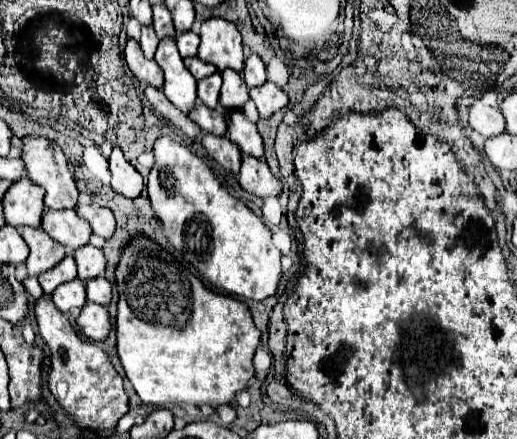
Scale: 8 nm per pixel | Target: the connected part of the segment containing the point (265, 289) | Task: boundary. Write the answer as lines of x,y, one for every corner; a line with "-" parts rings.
163,136
155,142
155,166
149,174
149,200
155,210
157,220
163,224
169,244
181,254
181,258
191,264
201,276
201,280
223,294
243,296
251,300
265,300
277,292
281,276
281,252
271,240
271,230
251,212
241,200
233,198
215,178
211,168
199,160
189,148
173,142
169,136

